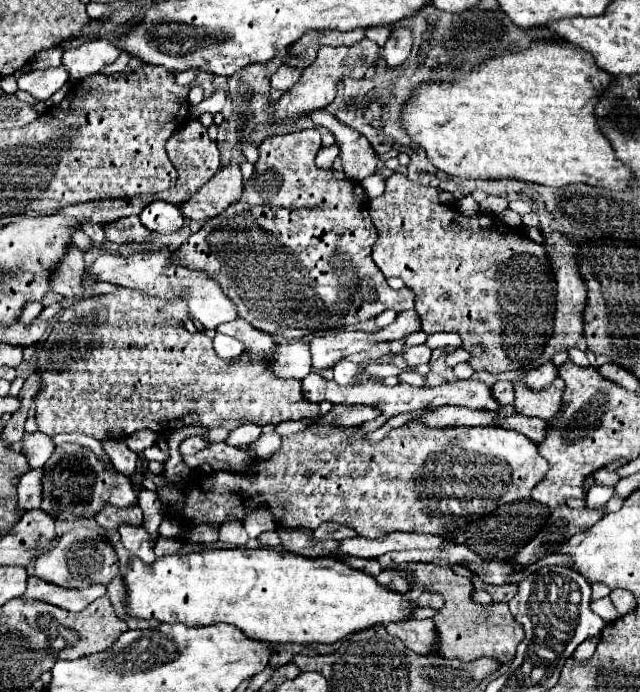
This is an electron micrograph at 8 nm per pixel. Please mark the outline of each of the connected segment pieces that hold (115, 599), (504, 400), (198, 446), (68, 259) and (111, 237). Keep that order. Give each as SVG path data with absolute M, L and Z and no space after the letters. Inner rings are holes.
M116 575L116 579L112 579L112 583L108 585L108 595L114 609L120 613L122 611L122 575Z
M498 381L498 383L492 387L492 397L494 397L500 405L512 405L512 401L514 401L512 383L510 383L510 381Z
M188 437L186 441L182 441L180 445L180 453L182 455L194 455L196 451L202 451L206 449L210 443L204 439L204 437Z
M70 247L64 255L62 263L56 267L54 275L50 277L50 285L54 293L60 293L65 298L81 300L84 296L84 279L82 279L84 267L84 255L78 247Z
M126 217L118 219L104 227L104 233L108 241L112 243L148 243L152 239L150 231L142 227L138 217Z

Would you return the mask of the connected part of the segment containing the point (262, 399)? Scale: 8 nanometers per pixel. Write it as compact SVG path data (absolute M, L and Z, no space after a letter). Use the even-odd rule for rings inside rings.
M118 287L110 295L96 295L96 297L90 297L90 299L82 299L76 305L64 309L60 319L52 325L52 331L50 331L48 339L38 349L36 371L44 379L44 387L40 389L40 393L36 397L36 425L38 425L38 431L48 435L48 437L54 437L58 433L80 431L80 433L86 433L86 435L100 441L100 439L120 439L120 433L126 437L126 435L132 435L138 429L150 429L154 433L164 433L168 429L180 429L184 425L202 425L202 427L208 427L208 429L214 429L214 427L236 429L236 427L246 425L246 423L256 423L256 425L264 427L266 423L282 423L282 421L290 421L290 419L298 421L298 419L304 419L304 417L318 415L318 405L308 403L302 397L300 381L296 381L296 379L290 379L290 381L276 379L274 373L272 373L272 367L266 361L250 361L248 355L240 355L238 359L234 357L234 359L228 359L228 361L220 359L212 349L212 339L210 337L206 337L204 333L188 333L180 325L180 321L186 319L186 317L188 317L188 311L186 311L186 303L182 299L166 303L166 301L160 301L152 295L146 295L146 293L134 291L134 289L126 289L126 287Z

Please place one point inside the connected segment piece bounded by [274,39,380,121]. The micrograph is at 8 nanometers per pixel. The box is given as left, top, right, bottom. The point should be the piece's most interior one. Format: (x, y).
(317, 88)

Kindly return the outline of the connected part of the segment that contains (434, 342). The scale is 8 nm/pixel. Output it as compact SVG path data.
M436 333L436 335L428 337L426 345L430 349L436 349L436 347L454 347L454 349L458 349L458 347L462 347L462 341L456 333Z

